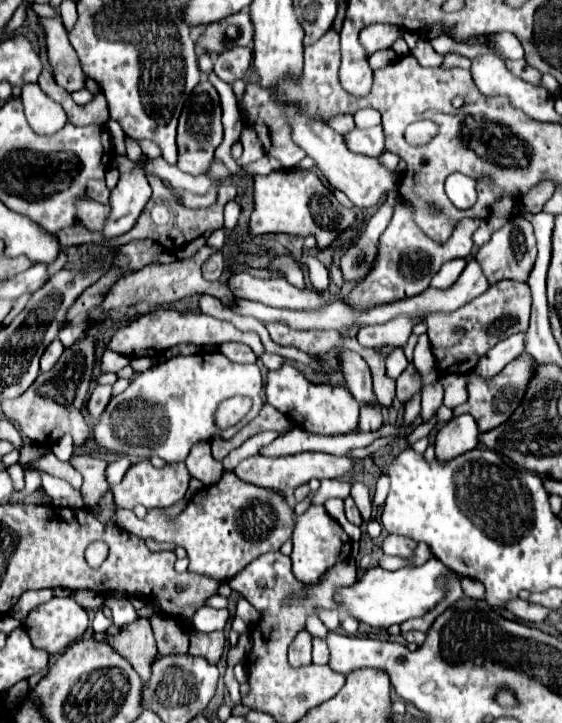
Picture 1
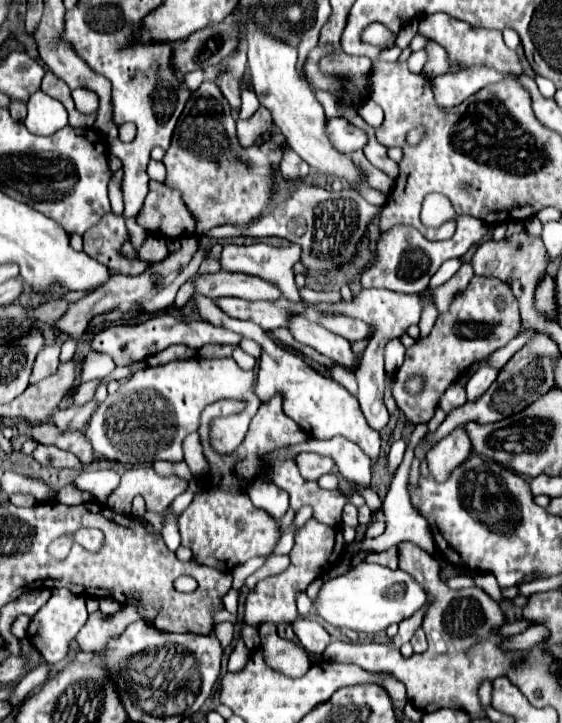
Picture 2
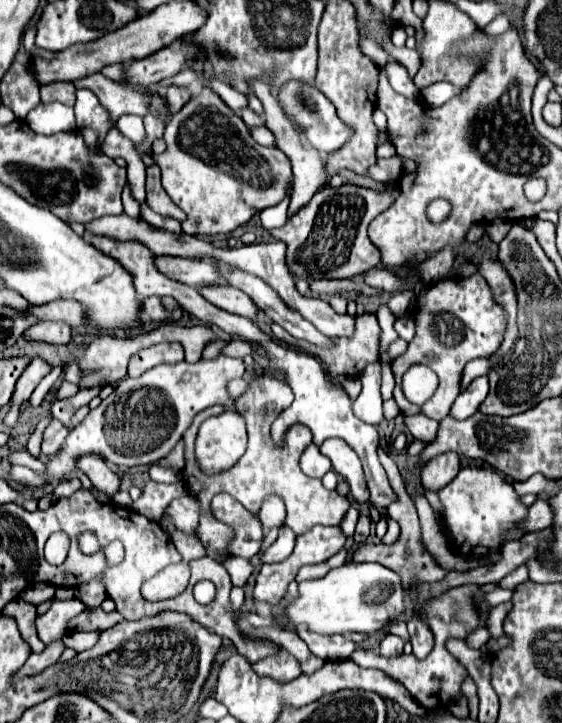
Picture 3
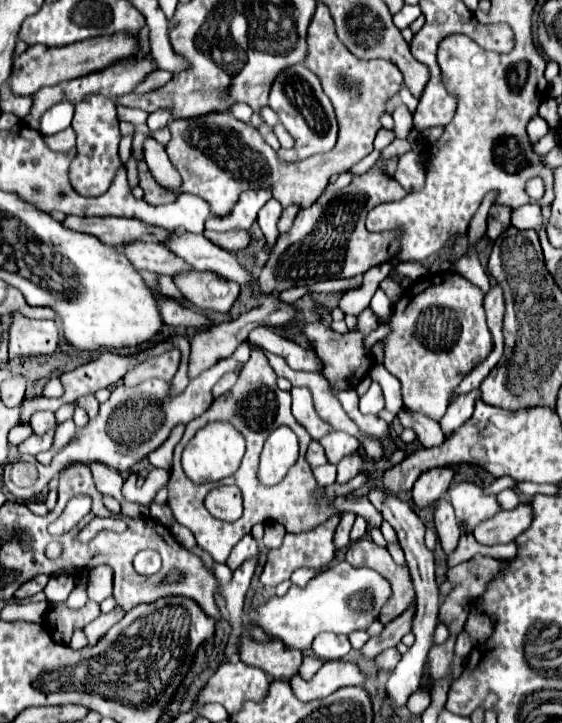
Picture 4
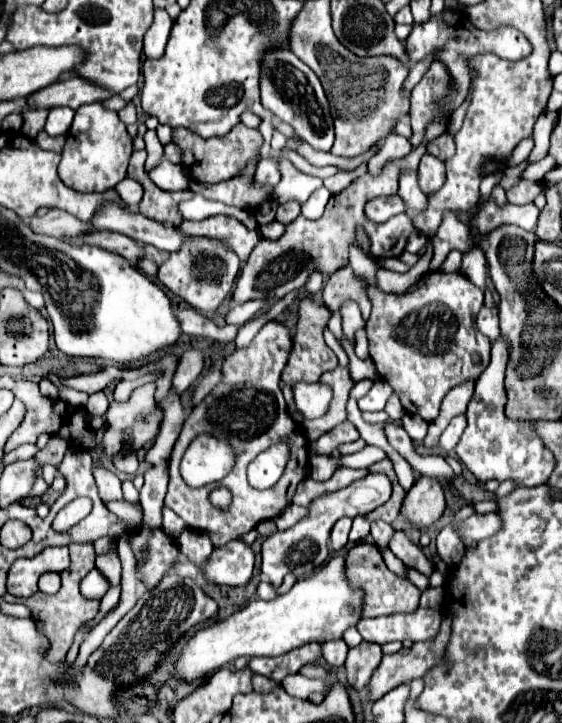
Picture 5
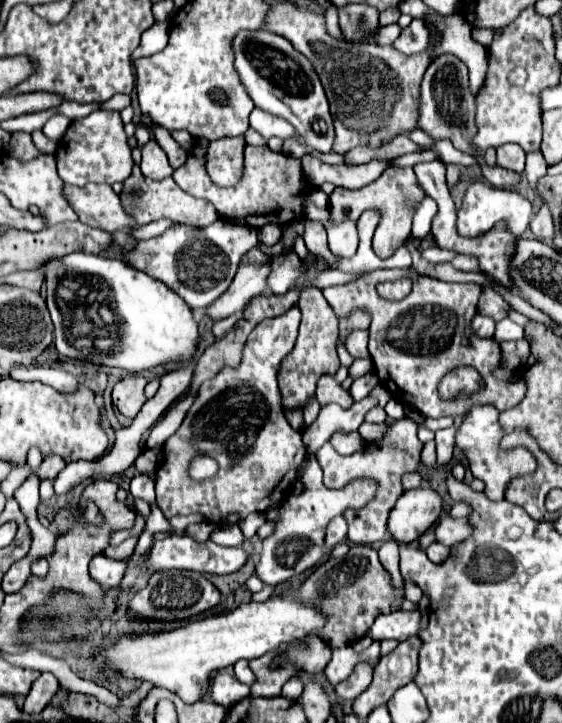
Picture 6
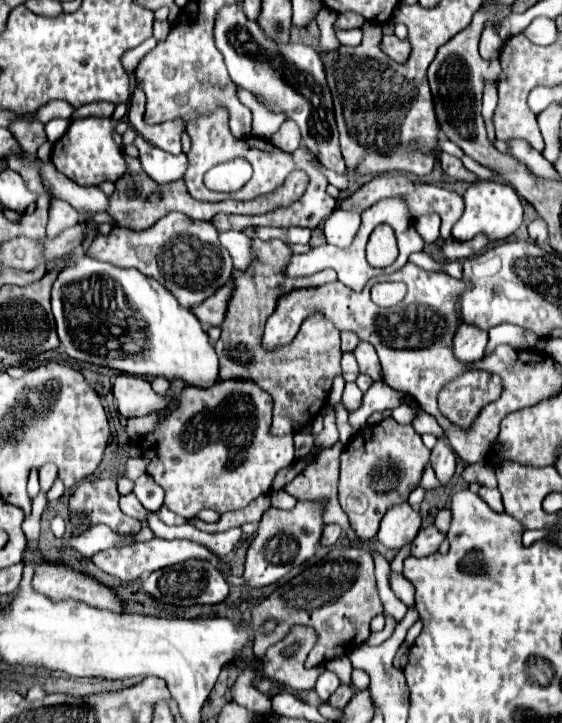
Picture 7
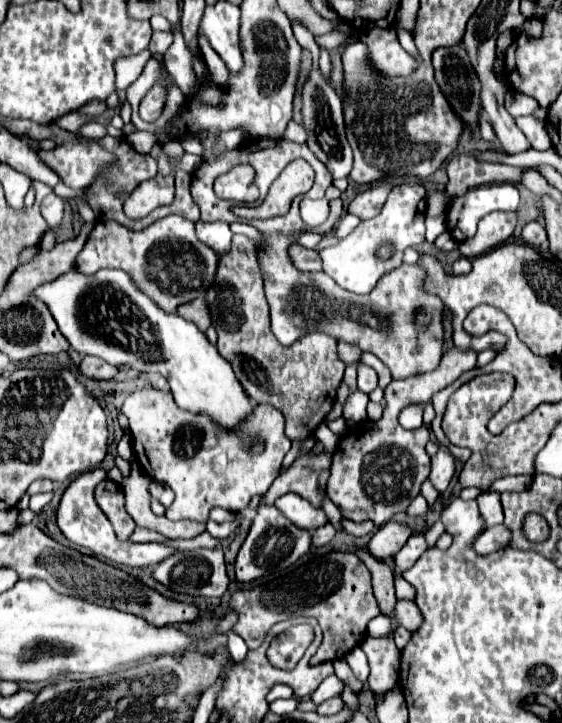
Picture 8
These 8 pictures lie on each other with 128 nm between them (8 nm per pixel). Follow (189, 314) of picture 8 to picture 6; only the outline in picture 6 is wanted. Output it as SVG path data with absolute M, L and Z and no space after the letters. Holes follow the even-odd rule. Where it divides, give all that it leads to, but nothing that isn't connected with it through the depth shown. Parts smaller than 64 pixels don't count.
M240 264L228 292L216 300L216 304L210 304L206 314L212 320L222 320L232 314L238 314L244 310L248 300L252 300L258 294L266 294L266 276L268 276L268 266L256 268L252 264Z

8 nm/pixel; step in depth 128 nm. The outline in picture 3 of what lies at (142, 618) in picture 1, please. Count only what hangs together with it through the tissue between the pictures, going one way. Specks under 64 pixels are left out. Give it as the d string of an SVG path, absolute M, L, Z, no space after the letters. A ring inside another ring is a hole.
M86 608L80 616L76 616L76 620L70 620L68 630L78 632L78 630L106 630L114 624L118 624L120 620L124 620L118 612L104 612L102 608Z

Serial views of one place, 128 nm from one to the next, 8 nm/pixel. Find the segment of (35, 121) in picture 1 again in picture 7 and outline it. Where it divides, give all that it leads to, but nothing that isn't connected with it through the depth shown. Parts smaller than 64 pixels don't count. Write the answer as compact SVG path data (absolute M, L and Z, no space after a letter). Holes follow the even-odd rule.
M54 118L54 120L50 120L48 124L46 124L46 134L48 134L48 140L50 142L56 142L56 140L60 140L60 136L66 132L66 128L68 128L68 120L62 120L62 118Z

